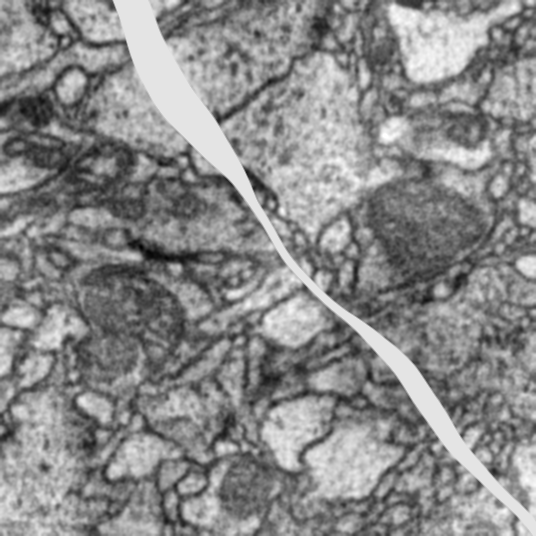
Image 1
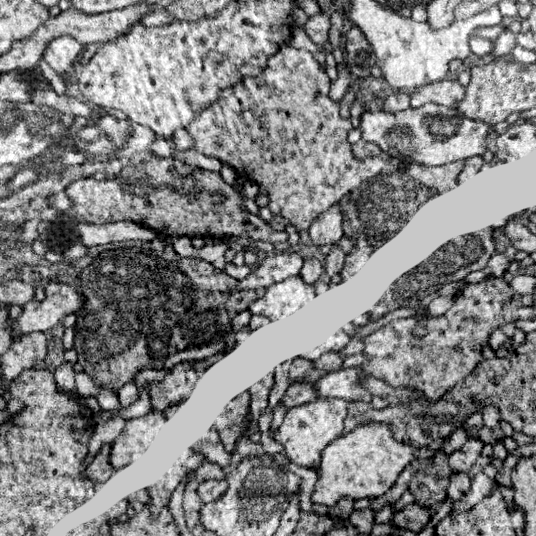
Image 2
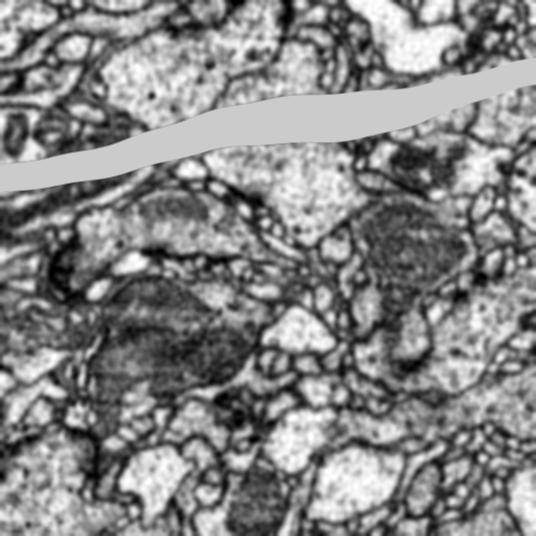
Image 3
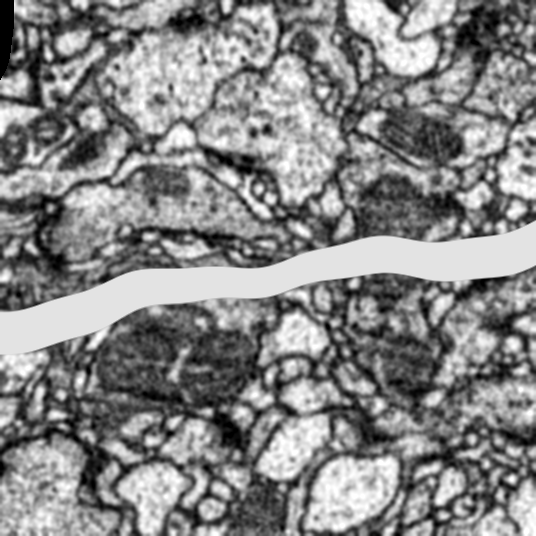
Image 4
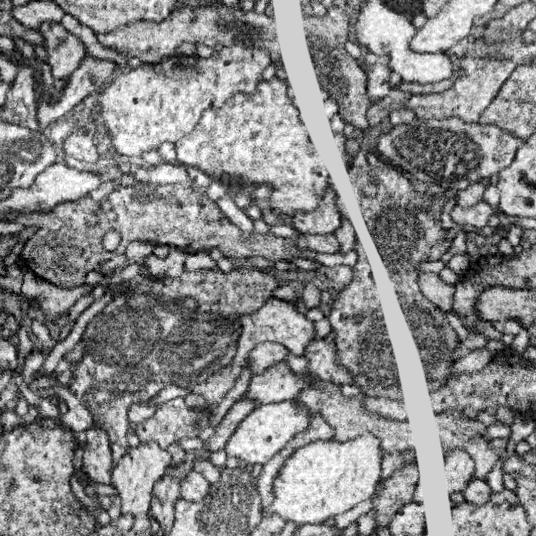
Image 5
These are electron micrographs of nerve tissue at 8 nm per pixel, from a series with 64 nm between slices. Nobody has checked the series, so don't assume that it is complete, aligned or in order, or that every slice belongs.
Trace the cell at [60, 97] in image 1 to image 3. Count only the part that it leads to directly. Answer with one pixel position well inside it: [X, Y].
[75, 48]

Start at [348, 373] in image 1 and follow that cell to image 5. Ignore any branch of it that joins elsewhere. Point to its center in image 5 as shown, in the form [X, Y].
[278, 385]

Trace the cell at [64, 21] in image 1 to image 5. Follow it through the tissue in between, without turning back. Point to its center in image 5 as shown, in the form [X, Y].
[36, 12]

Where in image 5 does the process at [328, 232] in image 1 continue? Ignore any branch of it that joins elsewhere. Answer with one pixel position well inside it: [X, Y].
[325, 221]

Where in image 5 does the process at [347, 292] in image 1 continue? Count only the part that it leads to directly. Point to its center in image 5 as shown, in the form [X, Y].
[346, 234]

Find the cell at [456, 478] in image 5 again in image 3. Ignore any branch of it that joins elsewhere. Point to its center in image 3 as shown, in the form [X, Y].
[454, 472]

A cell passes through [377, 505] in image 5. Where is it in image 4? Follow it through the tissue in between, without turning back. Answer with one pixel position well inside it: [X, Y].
[419, 506]

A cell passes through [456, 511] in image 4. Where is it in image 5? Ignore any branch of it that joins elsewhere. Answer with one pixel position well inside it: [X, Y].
[478, 492]

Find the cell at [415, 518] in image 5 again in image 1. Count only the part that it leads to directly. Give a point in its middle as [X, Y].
[395, 516]

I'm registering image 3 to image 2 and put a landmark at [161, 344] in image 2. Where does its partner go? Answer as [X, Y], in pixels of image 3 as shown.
[175, 373]

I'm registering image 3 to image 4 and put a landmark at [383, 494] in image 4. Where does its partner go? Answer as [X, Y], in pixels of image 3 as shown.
[382, 490]

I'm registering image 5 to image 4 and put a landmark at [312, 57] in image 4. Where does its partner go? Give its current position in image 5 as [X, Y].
[327, 70]

